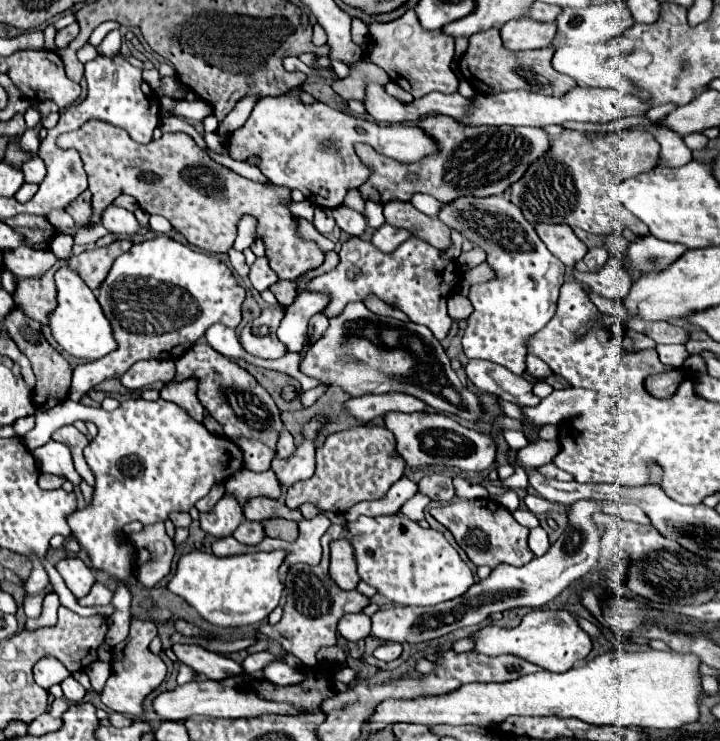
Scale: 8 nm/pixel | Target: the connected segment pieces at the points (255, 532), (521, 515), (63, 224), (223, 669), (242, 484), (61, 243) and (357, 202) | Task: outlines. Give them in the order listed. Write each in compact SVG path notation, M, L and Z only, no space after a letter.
M245 519L245 521L233 531L233 537L235 537L239 543L245 543L245 545L259 545L259 543L265 539L263 525L261 525L261 523L251 523L251 521Z
M523 509L523 511L515 511L513 517L515 517L523 527L527 527L527 529L533 529L533 527L539 525L537 517L535 517L531 511L527 511L527 509Z
M53 210L47 216L47 220L61 231L75 227L73 218L64 210Z
M173 645L173 653L177 659L189 667L193 667L197 673L207 675L207 679L213 681L223 681L227 677L243 675L243 665L229 659L227 655L209 651L201 645Z
M241 469L235 475L231 475L229 481L225 481L225 489L227 489L227 493L237 495L237 499L241 503L247 503L249 499L253 499L257 495L279 499L283 493L283 487L275 473L271 473L271 471L253 473L247 469Z
M60 234L53 239L50 249L54 252L57 259L70 258L74 241L72 236Z
M353 189L351 193L347 193L347 197L345 197L345 203L343 203L343 205L347 205L347 207L351 207L351 209L359 211L361 215L365 213L365 203L361 201L361 195L357 193L357 189Z

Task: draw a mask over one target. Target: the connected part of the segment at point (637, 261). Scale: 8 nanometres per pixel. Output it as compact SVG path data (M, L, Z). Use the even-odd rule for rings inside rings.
M647 235L637 239L637 243L629 245L627 261L631 267L637 267L641 273L661 271L673 261L677 261L685 251L687 251L685 245L665 243L655 239L653 235Z

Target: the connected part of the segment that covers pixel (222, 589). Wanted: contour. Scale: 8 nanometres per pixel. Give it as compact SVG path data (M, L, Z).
M192 551L178 561L175 575L167 583L167 589L183 597L199 615L219 627L237 627L263 621L279 603L283 583L279 579L279 567L285 561L287 551L255 551L233 557L215 557L214 554Z

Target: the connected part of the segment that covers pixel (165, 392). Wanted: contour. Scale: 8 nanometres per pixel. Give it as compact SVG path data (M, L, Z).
M181 381L175 385L165 385L161 389L161 399L177 403L183 411L187 411L189 417L203 423L205 409L197 399L197 381Z

